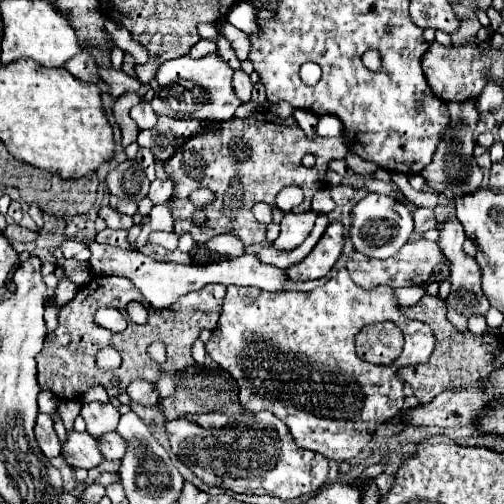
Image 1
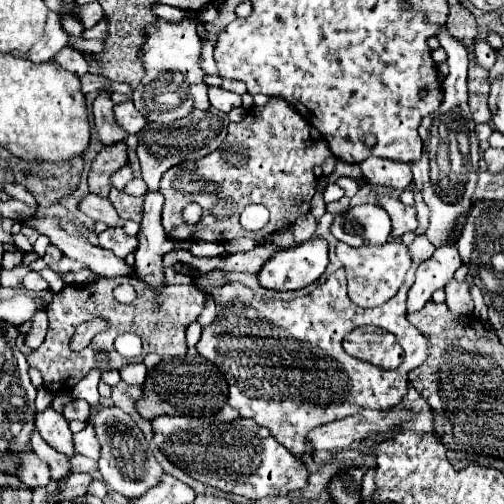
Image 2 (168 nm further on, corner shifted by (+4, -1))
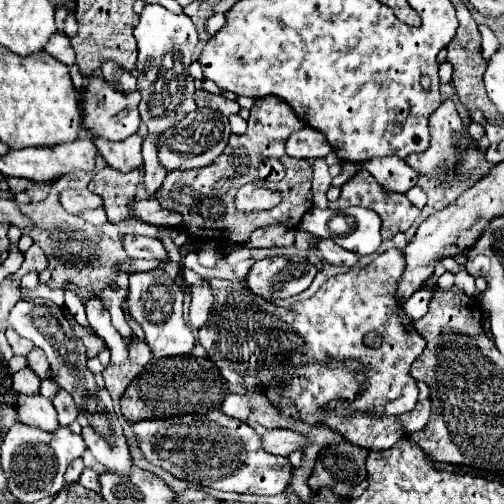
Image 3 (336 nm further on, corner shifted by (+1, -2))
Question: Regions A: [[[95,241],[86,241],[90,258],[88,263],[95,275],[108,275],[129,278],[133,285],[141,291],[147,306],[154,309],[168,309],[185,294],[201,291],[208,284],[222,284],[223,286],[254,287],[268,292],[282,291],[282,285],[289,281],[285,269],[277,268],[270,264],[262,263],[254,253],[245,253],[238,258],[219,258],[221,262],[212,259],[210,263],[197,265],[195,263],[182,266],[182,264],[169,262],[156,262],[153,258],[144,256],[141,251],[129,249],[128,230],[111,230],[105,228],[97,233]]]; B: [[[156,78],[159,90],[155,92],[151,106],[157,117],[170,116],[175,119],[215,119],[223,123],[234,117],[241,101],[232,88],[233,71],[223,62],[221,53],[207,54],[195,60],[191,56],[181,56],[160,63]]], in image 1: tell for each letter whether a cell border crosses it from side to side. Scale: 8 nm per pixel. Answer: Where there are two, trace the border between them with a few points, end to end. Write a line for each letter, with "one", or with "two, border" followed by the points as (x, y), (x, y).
A: two, border (95, 241), (112, 245), (128, 249)
B: one

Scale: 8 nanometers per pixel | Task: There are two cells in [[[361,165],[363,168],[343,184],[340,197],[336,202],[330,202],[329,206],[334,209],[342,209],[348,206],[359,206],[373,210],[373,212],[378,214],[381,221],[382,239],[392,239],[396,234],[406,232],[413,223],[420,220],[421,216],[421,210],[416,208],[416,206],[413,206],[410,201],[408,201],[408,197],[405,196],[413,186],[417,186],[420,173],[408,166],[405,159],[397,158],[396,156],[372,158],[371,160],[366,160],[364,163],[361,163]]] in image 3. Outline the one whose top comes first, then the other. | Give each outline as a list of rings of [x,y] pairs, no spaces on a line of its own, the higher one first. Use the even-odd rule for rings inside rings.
[[[396,156],[377,157],[361,165],[384,190],[405,195],[413,186],[417,186],[420,173],[408,166],[405,159]]]
[[[364,167],[343,184],[338,200],[336,200],[336,202],[330,202],[329,204],[329,206],[334,209],[359,206],[373,210],[373,212],[378,214],[381,221],[382,239],[392,239],[396,234],[406,232],[413,223],[420,220],[421,216],[421,210],[413,206],[410,201],[408,201],[407,196],[381,188],[380,184],[376,183],[376,179],[370,175],[370,172],[365,171]]]

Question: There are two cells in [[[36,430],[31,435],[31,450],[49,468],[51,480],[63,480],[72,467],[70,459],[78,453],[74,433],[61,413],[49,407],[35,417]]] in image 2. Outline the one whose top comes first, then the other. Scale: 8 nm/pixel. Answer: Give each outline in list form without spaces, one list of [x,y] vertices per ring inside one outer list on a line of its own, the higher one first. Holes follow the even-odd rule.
[[[49,407],[35,417],[36,430],[41,432],[46,443],[53,449],[65,455],[66,459],[75,457],[78,453],[73,442],[74,433],[69,429],[69,422],[61,413]]]
[[[33,431],[30,444],[31,450],[37,454],[37,458],[48,466],[51,480],[59,482],[59,480],[63,480],[67,473],[71,471],[70,459],[66,459],[65,455],[53,449],[49,443],[46,443],[40,431]]]

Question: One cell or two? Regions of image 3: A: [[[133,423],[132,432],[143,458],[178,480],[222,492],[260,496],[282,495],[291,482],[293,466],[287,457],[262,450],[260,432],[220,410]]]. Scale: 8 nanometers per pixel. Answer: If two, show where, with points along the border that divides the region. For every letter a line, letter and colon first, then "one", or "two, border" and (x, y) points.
A: one

